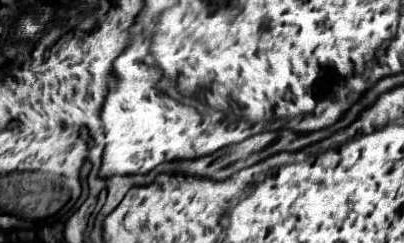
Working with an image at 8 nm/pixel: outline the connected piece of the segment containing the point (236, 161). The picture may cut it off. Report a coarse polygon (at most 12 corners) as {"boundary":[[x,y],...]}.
{"boundary":[[360,100],[332,126],[294,134],[282,128],[224,146],[178,170],[224,180],[234,172],[282,152],[324,140],[354,122]]}

